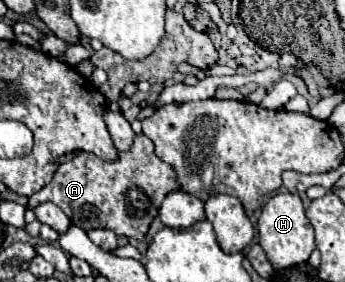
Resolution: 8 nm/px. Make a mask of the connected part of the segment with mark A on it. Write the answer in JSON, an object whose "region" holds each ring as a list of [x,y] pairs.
{"region":[[[138,134],[132,148],[122,152],[112,164],[100,160],[92,152],[80,152],[72,160],[60,164],[52,182],[28,198],[28,206],[36,208],[42,202],[52,202],[72,220],[72,224],[86,232],[106,228],[118,236],[142,240],[152,220],[158,216],[164,196],[176,190],[178,184],[172,166],[164,164],[154,154],[154,144],[148,136]]]}

